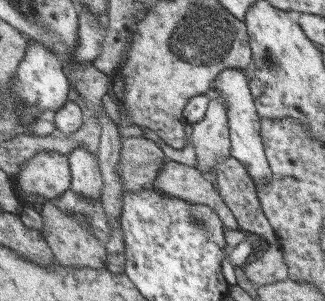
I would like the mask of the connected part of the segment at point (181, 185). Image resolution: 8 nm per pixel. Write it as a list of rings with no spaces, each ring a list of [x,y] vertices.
[[[168,160],[158,170],[151,185],[156,191],[167,196],[176,196],[180,200],[206,204],[220,216],[221,223],[230,230],[239,228],[230,209],[221,199],[210,182],[194,167]]]

